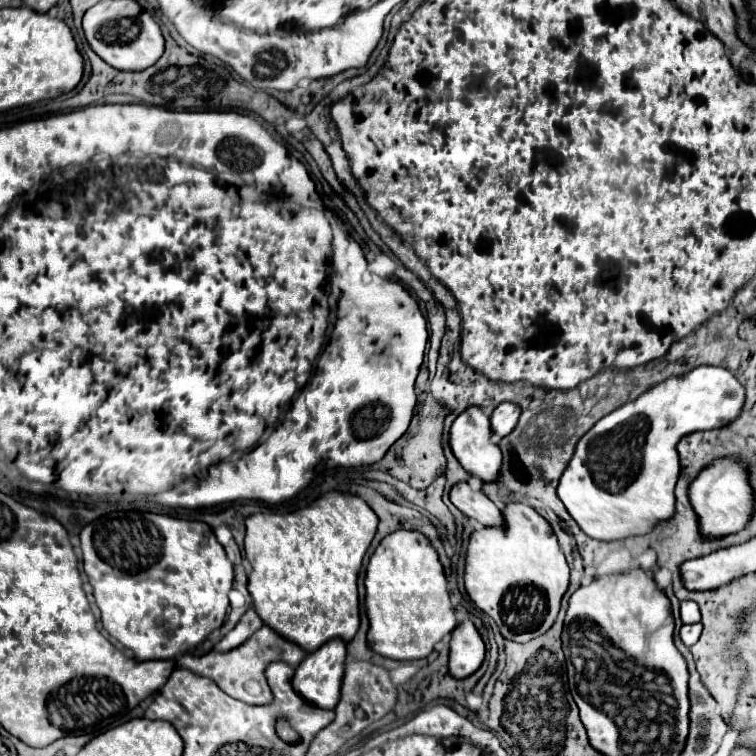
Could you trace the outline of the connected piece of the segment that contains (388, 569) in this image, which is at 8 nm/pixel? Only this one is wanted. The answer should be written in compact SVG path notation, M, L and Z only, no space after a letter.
M422 532L388 534L372 554L366 570L366 612L370 620L368 646L392 660L426 658L434 644L456 628L448 580L436 548Z

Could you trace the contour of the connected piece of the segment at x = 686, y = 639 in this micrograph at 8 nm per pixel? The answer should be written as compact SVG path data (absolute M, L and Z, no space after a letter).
M700 622L698 624L688 624L688 626L682 626L680 628L680 638L682 638L682 642L686 646L692 646L692 644L698 642L700 632L702 632L702 624Z

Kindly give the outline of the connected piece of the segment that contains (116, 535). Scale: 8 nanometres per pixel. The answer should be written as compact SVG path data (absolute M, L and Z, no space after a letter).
M114 512L108 516L102 516L90 524L86 524L80 532L82 540L82 554L84 554L84 572L88 574L90 586L94 590L96 604L102 612L102 626L108 630L110 636L114 636L124 648L132 650L138 660L168 660L168 658L178 658L180 654L188 652L190 648L198 646L200 642L206 640L206 636L220 628L224 622L224 616L228 612L228 592L232 590L234 582L234 572L232 564L222 548L222 544L216 540L212 528L206 522L188 522L188 520L178 520L170 518L164 514L154 514L154 512Z

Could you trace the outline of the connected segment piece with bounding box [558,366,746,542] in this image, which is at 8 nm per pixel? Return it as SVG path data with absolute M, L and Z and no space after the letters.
M698 366L680 378L668 378L656 384L634 402L628 402L598 420L596 426L580 438L574 458L560 478L558 498L590 538L612 542L650 534L658 524L668 522L674 516L674 486L680 474L676 444L680 438L698 430L714 430L734 422L742 414L744 400L744 386L724 366Z

